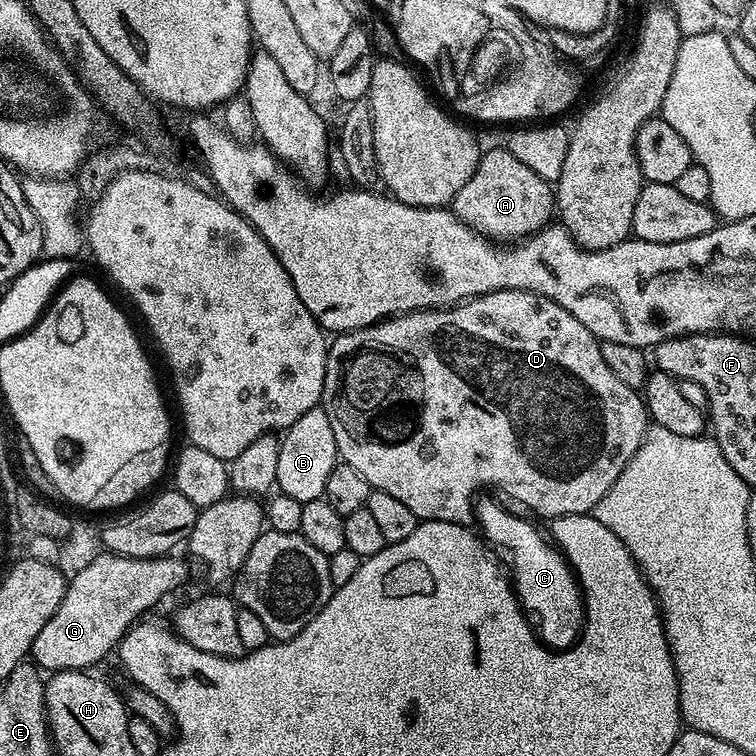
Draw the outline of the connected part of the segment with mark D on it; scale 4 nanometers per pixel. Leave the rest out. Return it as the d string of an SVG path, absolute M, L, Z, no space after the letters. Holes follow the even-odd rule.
M492 292L488 296L477 296L463 304L439 310L423 312L406 312L389 316L387 320L379 320L368 328L359 328L353 332L341 332L329 343L326 358L326 378L324 379L323 407L327 409L330 424L334 430L334 442L337 443L339 459L345 464L354 466L362 478L366 478L373 489L391 494L414 510L417 521L441 520L467 525L474 516L474 501L483 488L497 488L508 496L516 496L520 504L525 504L532 512L540 516L555 518L558 516L583 516L591 513L598 502L611 490L637 450L642 446L644 436L650 427L647 403L639 391L626 382L614 378L614 370L606 366L606 358L602 358L601 341L597 340L570 310L558 306L556 300L539 296L533 292ZM422 382L428 384L428 417L420 436L412 440L412 444L404 444L401 448L360 448L360 444L352 444L348 440L348 432L344 432L344 424L336 420L336 384L413 384Z

